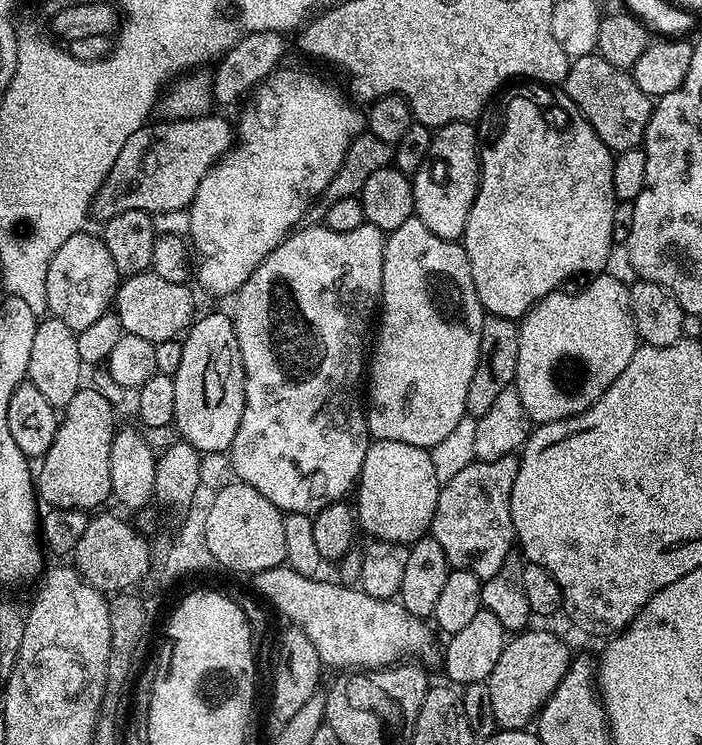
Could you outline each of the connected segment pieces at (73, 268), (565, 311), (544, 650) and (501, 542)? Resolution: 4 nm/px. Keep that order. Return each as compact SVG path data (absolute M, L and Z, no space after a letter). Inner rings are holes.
M85 230L66 238L66 242L58 246L58 254L50 258L50 270L46 270L48 311L77 333L86 330L86 326L98 322L98 318L110 311L122 279L103 239L99 235L91 236L90 232Z
M596 274L581 292L557 290L549 296L543 296L519 321L518 370L514 387L526 406L526 414L533 425L549 424L559 420L568 420L585 412L626 370L626 362L634 358L638 347L636 323L630 310L629 285L623 284L616 276Z
M534 628L513 635L505 643L502 655L488 675L486 683L490 690L490 703L494 709L497 729L527 729L540 715L540 708L548 701L550 694L554 694L558 682L562 682L574 659L574 652L568 649L562 637Z
M515 455L498 458L494 462L475 459L470 466L466 466L466 470L460 471L457 476L450 478L450 482L446 482L441 487L430 535L438 542L438 546L442 546L453 569L466 570L483 582L498 574L498 570L502 570L504 565L509 563L511 556L508 555L511 554L512 548L514 552L516 538L510 514L510 498L514 490L514 478L518 478L519 469L520 461Z

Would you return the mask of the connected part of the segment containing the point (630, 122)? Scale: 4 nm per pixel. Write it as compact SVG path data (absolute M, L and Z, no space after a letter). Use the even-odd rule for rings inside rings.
M598 54L578 57L568 65L568 73L562 82L563 88L565 94L572 99L573 106L580 111L577 113L613 153L619 154L643 145L654 100L638 90L631 71L615 68Z

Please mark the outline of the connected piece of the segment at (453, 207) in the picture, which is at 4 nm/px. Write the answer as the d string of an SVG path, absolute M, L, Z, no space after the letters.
M463 120L435 129L430 154L412 180L414 215L426 222L426 230L434 230L438 238L459 241L463 237L466 218L470 218L470 206L474 206L478 194L480 154L472 127L469 121Z

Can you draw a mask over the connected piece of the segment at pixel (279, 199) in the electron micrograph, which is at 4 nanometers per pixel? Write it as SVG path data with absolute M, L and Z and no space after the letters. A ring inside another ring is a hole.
M283 70L273 72L272 75L267 76L255 89L251 100L252 109L241 118L240 128L238 124L238 143L230 151L225 153L220 163L216 164L215 167L208 172L206 178L202 180L196 191L196 197L193 198L191 202L190 211L187 213L187 215L189 214L188 228L192 231L190 244L193 249L196 247L197 250L200 251L201 256L200 284L206 291L213 292L216 296L229 295L228 297L231 297L233 294L239 292L240 287L254 274L254 270L257 266L259 266L278 245L288 239L293 229L307 217L308 209L316 198L320 197L327 186L329 186L334 176L338 174L339 168L346 158L348 147L352 144L352 140L360 133L363 133L366 128L366 116L361 109L359 112L359 110L354 108L336 89L331 89L328 85L322 84L320 81L314 80L302 72L283 72Z

